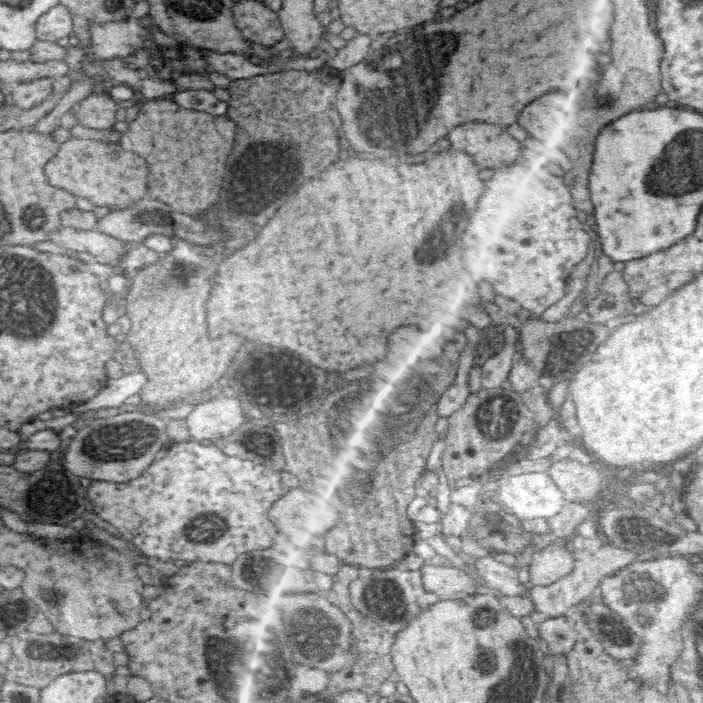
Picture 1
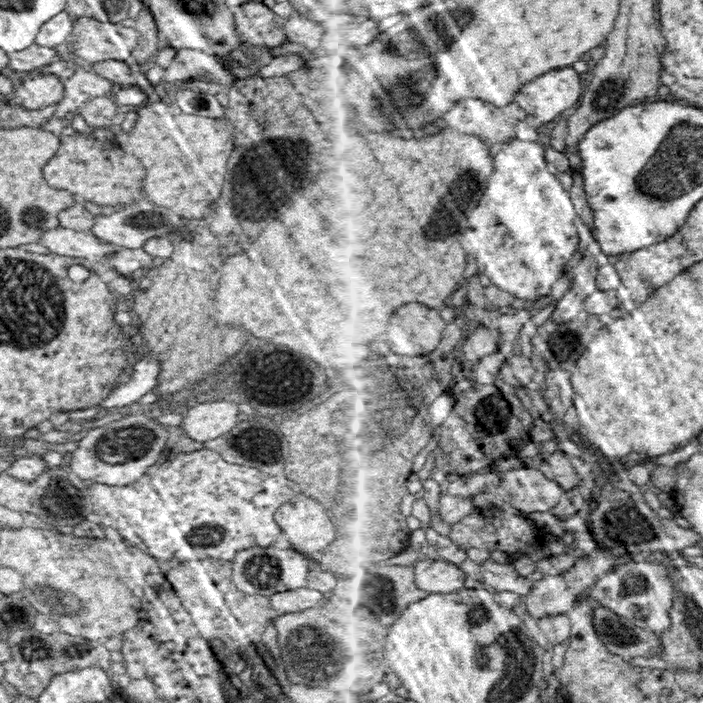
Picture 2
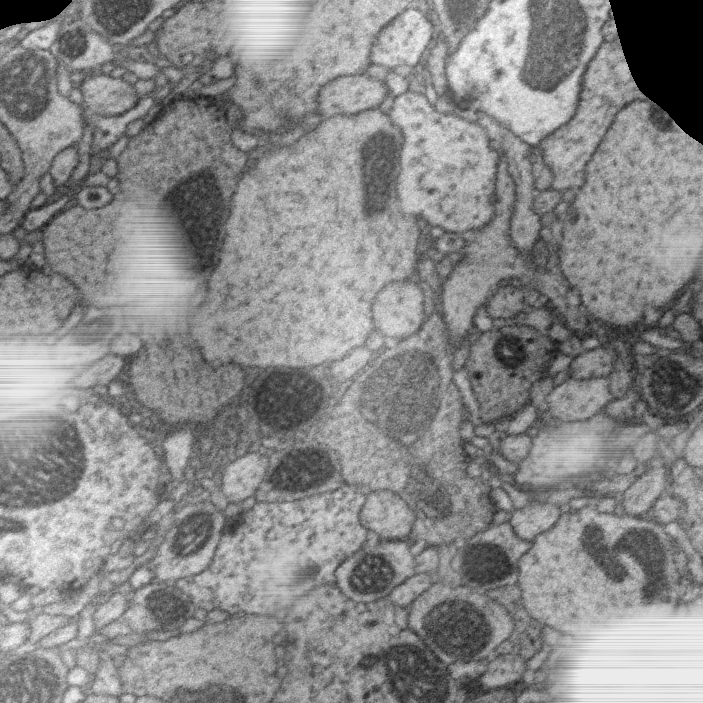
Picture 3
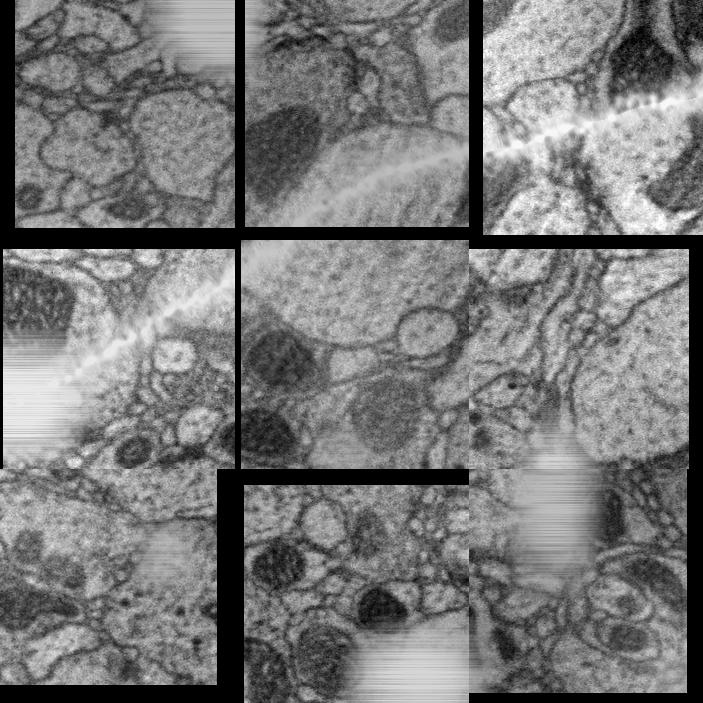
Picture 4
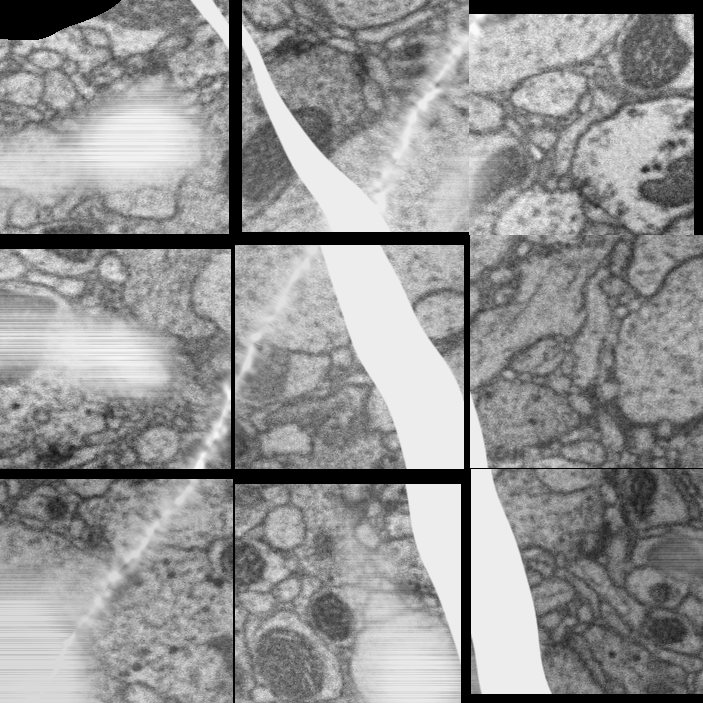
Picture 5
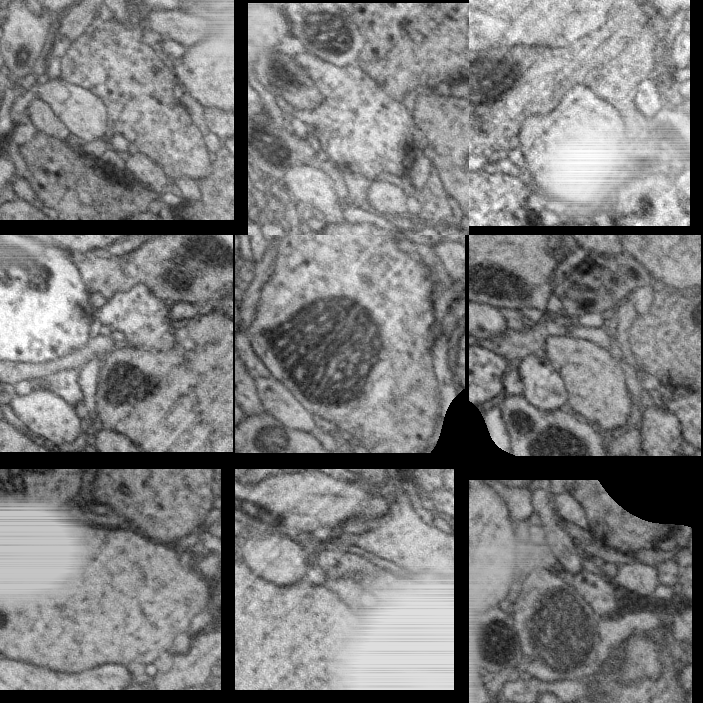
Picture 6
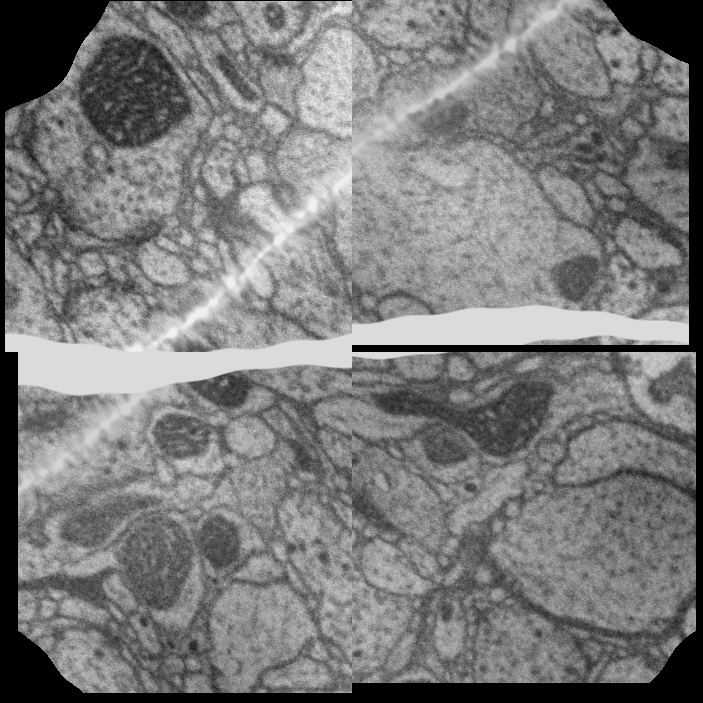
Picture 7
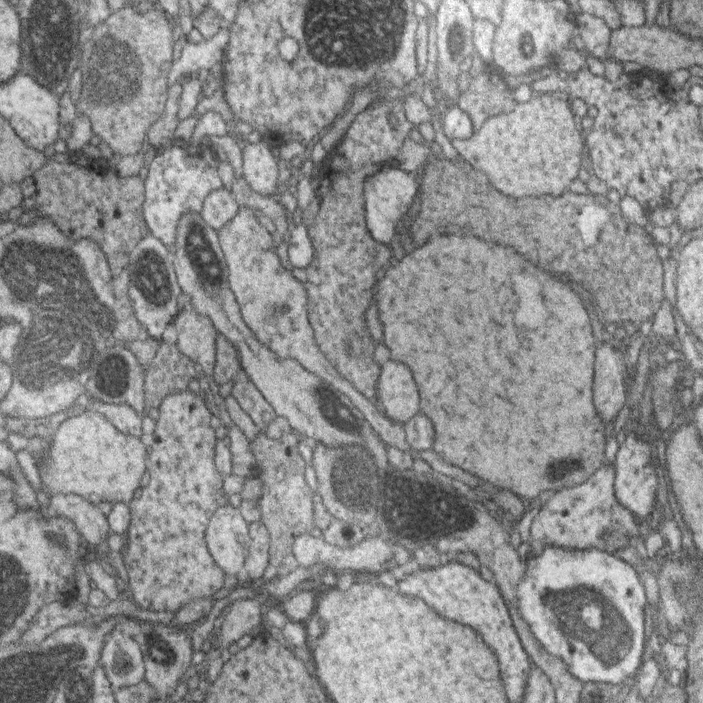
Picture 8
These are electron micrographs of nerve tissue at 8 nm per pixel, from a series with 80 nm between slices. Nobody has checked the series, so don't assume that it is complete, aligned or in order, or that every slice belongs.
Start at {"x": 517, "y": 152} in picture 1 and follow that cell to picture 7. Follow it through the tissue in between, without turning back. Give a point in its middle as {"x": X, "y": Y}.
{"x": 570, "y": 198}

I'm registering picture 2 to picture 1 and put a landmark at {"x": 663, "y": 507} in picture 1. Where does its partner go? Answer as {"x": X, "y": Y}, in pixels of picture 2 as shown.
{"x": 660, "y": 504}

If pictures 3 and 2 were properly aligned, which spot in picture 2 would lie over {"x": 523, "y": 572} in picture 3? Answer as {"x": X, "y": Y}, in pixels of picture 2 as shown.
{"x": 398, "y": 617}

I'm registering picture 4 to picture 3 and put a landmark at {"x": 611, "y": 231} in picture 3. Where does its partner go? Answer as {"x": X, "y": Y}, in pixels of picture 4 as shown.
{"x": 630, "y": 379}

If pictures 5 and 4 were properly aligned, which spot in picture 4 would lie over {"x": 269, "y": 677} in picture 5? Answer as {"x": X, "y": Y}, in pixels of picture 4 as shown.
{"x": 307, "y": 674}

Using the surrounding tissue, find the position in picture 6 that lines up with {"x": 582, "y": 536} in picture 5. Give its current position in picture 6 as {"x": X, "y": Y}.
{"x": 106, "y": 46}

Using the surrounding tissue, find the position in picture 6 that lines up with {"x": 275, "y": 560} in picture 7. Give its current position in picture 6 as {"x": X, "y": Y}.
{"x": 219, "y": 135}

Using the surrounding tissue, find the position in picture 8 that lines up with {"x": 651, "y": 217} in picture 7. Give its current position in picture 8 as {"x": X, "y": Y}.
{"x": 655, "y": 471}

